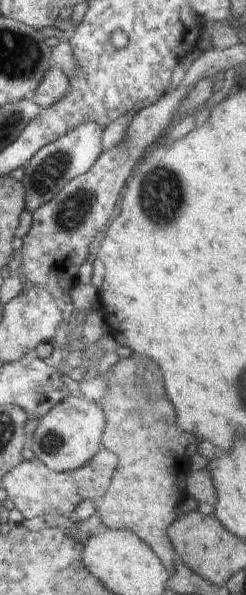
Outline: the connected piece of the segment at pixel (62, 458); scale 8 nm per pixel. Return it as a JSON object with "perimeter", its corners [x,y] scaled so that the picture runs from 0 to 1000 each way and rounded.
{"perimeter":[[[289,661],[260,674],[159,703],[142,728],[114,739],[114,750],[146,771],[224,793],[280,793],[346,782],[402,755],[427,721],[427,701],[411,684]]]}

